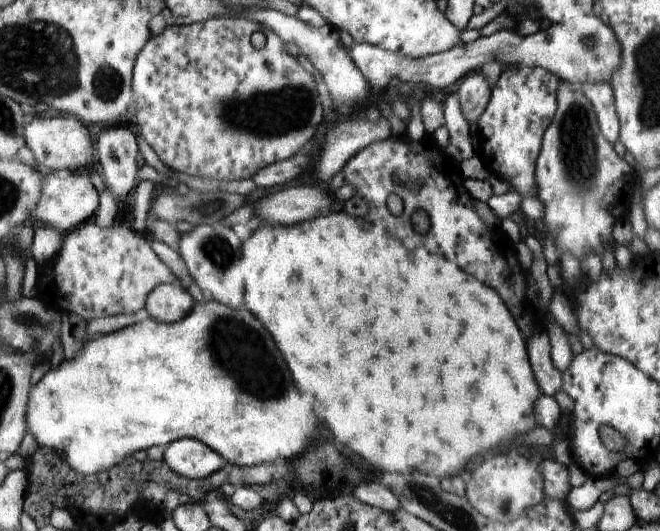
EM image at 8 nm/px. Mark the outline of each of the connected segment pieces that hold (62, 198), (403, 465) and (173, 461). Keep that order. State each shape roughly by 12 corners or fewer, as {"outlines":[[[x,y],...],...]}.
{"outlines":[[[89,172],[43,177],[33,213],[66,234],[94,219],[100,195]],[[344,212],[244,308],[336,444],[456,474],[537,426],[492,288]],[[178,439],[163,461],[179,475],[203,479],[224,464],[204,443]]]}

